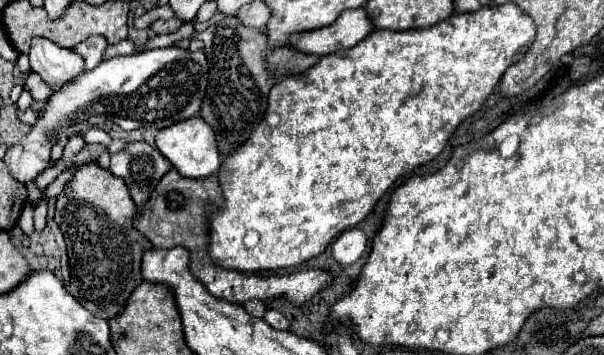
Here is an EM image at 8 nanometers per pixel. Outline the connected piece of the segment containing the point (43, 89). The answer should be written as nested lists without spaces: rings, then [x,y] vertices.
[[[35,72],[29,74],[29,78],[25,80],[25,88],[33,94],[33,100],[41,100],[41,102],[49,100],[49,96],[53,94],[51,86],[47,86],[43,82],[43,78],[39,78],[39,74],[35,74]]]

